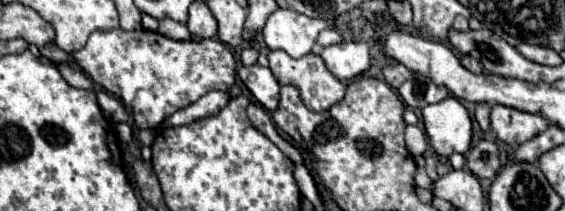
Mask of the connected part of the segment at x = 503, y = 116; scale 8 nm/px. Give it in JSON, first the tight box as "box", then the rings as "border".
{"box":[491,104,549,146],"border":[[[497,104],[491,110],[491,126],[503,144],[519,146],[535,138],[543,130],[547,130],[549,122],[539,114],[527,114],[527,112]]]}

